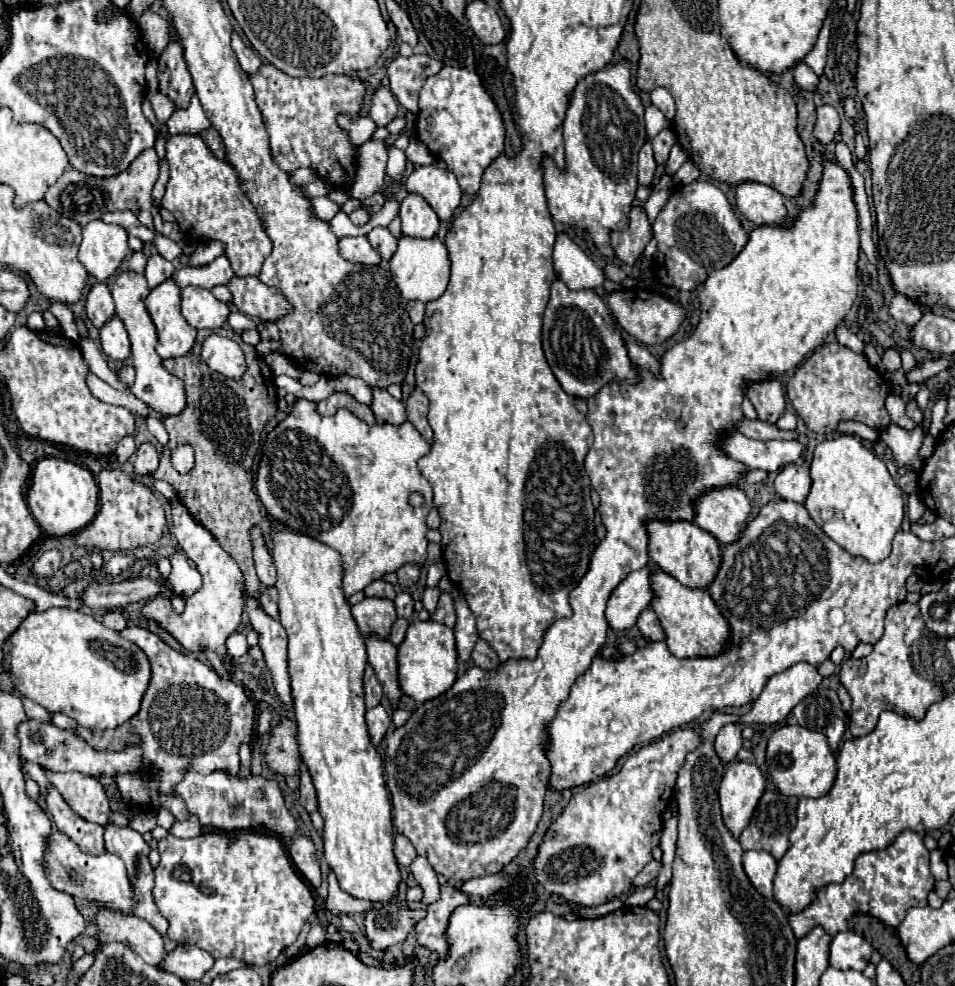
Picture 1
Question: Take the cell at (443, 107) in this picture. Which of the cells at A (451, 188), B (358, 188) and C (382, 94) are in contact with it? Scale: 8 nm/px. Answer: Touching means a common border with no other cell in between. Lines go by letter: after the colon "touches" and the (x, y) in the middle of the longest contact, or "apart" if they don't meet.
A: touches (455, 179)
B: apart
C: apart

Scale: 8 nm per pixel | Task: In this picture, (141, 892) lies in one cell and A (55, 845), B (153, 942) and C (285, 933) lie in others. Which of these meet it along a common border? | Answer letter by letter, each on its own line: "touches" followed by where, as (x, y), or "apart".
A: touches (127, 877)
B: touches (145, 921)
C: touches (157, 905)

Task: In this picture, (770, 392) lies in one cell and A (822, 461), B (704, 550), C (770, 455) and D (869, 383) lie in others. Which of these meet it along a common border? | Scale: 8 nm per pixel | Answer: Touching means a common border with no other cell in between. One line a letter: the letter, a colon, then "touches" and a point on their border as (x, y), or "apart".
A: apart
B: apart
C: apart
D: touches (786, 397)

